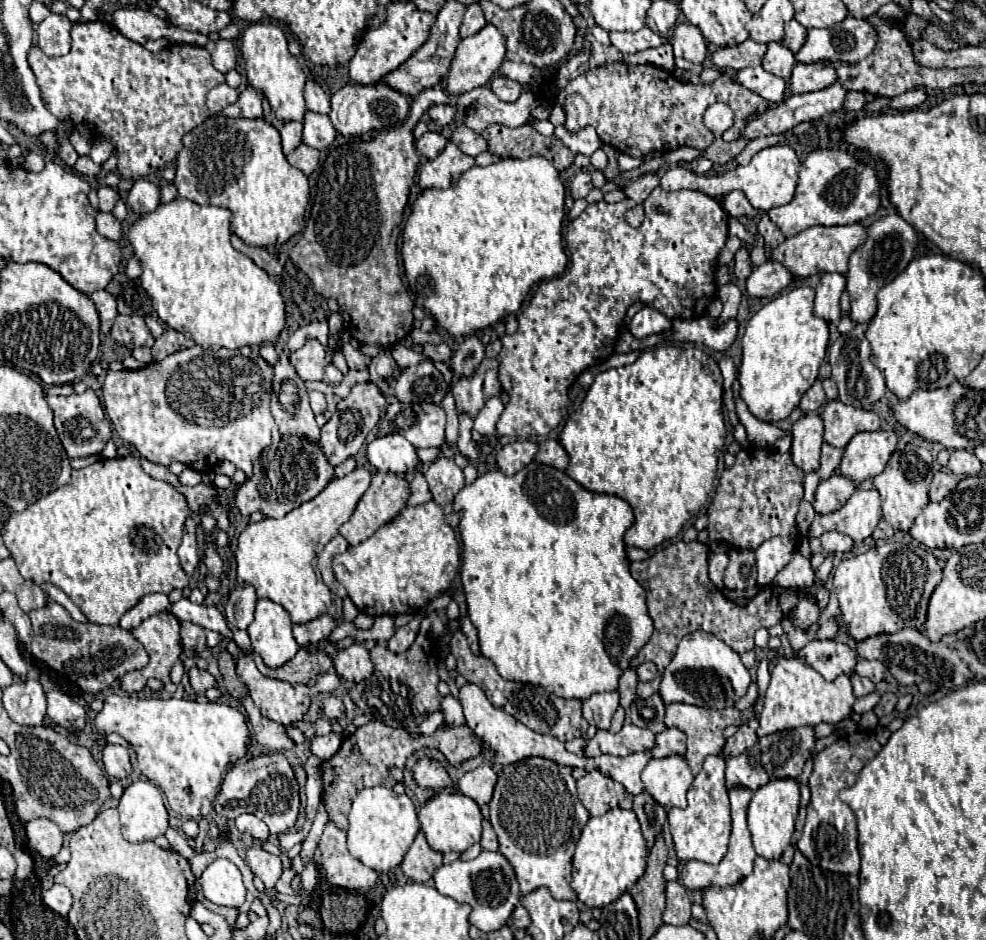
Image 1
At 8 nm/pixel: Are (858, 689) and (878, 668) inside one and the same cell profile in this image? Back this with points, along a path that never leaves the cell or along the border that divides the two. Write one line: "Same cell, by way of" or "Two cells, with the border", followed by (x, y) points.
Two cells, with the border (854, 672), (858, 673), (860, 676), (868, 677), (876, 686)

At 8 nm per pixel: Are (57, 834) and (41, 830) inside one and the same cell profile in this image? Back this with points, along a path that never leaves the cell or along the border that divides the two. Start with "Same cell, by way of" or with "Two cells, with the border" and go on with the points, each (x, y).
Same cell, by way of (49, 829)

